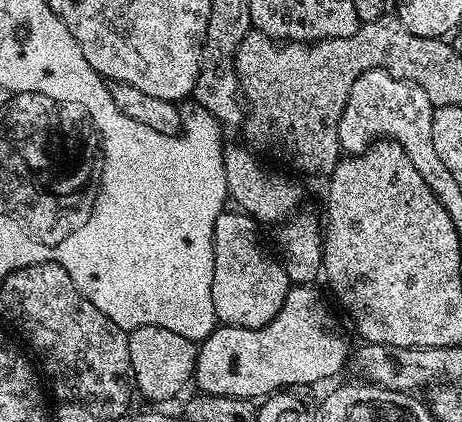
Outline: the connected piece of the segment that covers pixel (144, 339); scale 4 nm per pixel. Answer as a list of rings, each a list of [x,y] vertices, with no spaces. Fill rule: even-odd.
[[[145,324],[128,332],[134,386],[149,401],[161,403],[177,396],[195,374],[198,344],[165,327]]]

